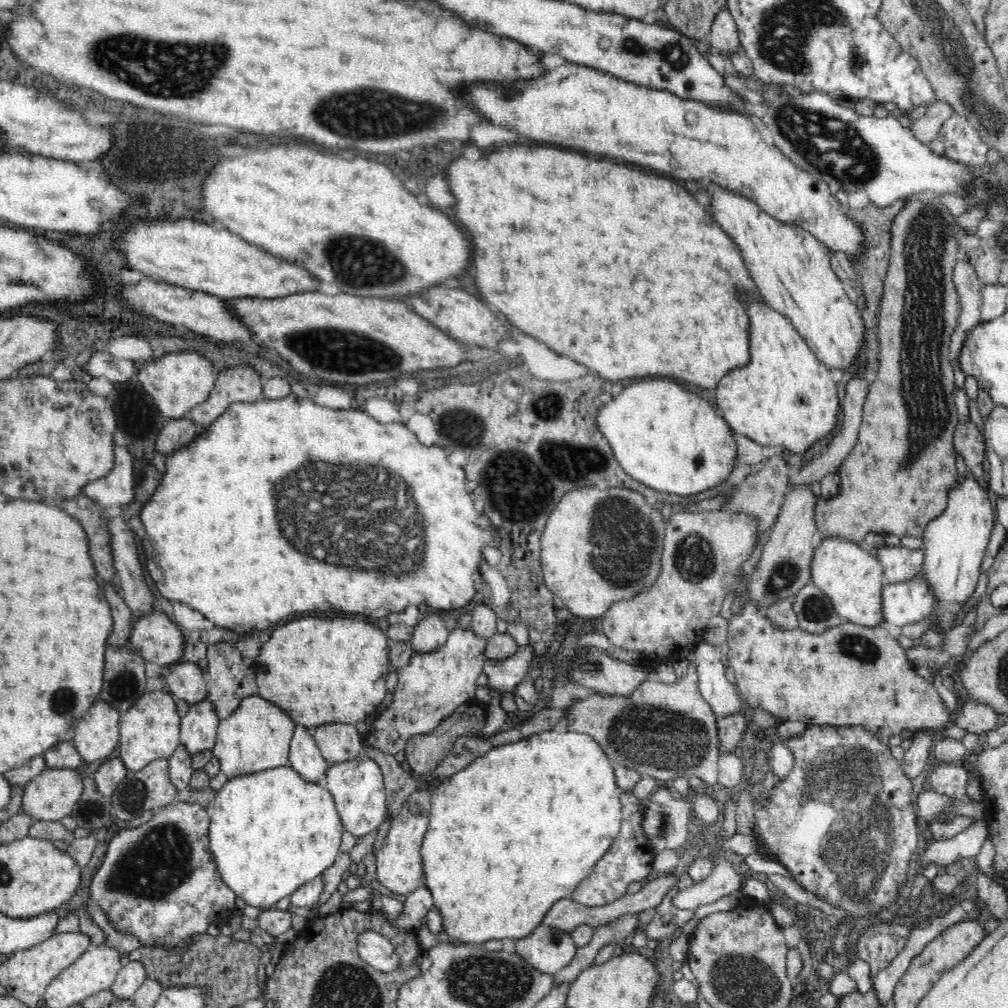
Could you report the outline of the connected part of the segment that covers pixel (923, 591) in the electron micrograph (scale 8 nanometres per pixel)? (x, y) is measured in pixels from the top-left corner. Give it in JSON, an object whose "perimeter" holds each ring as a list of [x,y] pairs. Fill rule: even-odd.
{"perimeter":[[[924,576],[883,588],[883,620],[892,626],[904,627],[931,616],[936,610],[936,597]]]}

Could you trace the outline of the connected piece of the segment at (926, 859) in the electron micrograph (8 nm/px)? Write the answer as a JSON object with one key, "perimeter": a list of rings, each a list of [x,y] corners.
{"perimeter":[[[985,819],[974,820],[972,824],[950,840],[928,842],[922,855],[921,868],[929,863],[944,867],[960,858],[974,858],[985,841],[989,839]]]}

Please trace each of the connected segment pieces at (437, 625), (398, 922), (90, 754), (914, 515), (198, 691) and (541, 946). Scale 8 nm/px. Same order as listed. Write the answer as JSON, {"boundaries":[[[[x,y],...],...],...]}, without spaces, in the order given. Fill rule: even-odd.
{"boundaries":[[[[431,614],[424,617],[415,626],[410,642],[412,651],[427,653],[437,651],[446,644],[449,632],[440,615]]],[[[424,886],[418,887],[414,892],[406,895],[406,900],[403,902],[403,913],[394,918],[382,910],[382,903],[380,899],[371,898],[371,912],[384,915],[388,919],[388,923],[392,927],[396,927],[398,931],[416,932],[420,925],[424,922],[427,912],[434,907],[434,897],[430,889]]],[[[102,699],[75,721],[72,745],[86,763],[106,760],[118,745],[120,712]]],[[[916,195],[902,200],[902,206],[891,227],[890,252],[888,252],[888,268],[886,268],[885,287],[883,299],[878,318],[877,336],[879,347],[880,366],[875,380],[869,386],[869,393],[862,408],[862,422],[860,424],[858,438],[854,448],[839,466],[838,476],[841,478],[836,498],[827,499],[818,497],[818,502],[814,506],[814,519],[816,519],[816,534],[818,541],[826,537],[840,537],[842,539],[854,541],[854,543],[864,544],[864,537],[868,532],[874,532],[878,536],[896,534],[896,536],[922,537],[924,528],[928,526],[930,520],[938,518],[946,506],[948,506],[948,492],[950,488],[962,480],[962,468],[958,468],[958,460],[955,457],[953,447],[953,436],[957,424],[960,422],[958,410],[954,403],[954,370],[950,359],[950,338],[958,326],[958,295],[953,283],[954,266],[960,256],[959,242],[956,240],[955,232],[958,224],[948,208],[939,202],[924,202]]],[[[193,661],[176,662],[163,680],[170,687],[169,693],[188,705],[200,703],[209,696],[209,686],[204,679],[205,672]]],[[[538,925],[528,936],[517,939],[516,952],[534,968],[556,974],[566,968],[574,954],[576,943],[570,933],[548,925]]]]}

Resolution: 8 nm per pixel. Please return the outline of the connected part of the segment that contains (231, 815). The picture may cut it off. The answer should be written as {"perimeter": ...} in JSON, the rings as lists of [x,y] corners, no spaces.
{"perimeter":[[[292,767],[271,768],[231,777],[212,795],[206,809],[210,815],[208,847],[216,861],[218,874],[236,896],[260,910],[274,907],[278,900],[290,896],[312,878],[322,875],[334,864],[338,853],[346,849],[342,840],[345,828],[332,793],[323,783],[305,781]]]}

